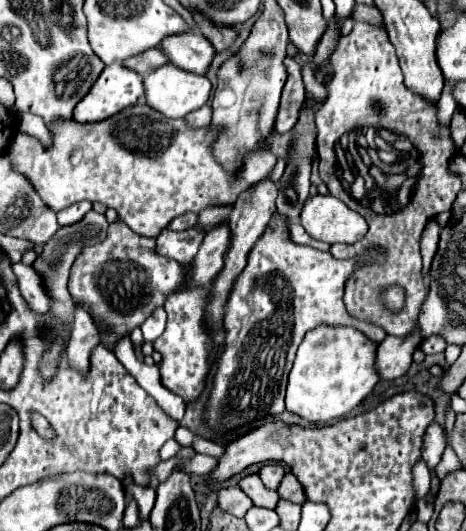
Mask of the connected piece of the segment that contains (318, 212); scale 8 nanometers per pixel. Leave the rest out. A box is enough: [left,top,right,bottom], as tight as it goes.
[300,195,368,245]

